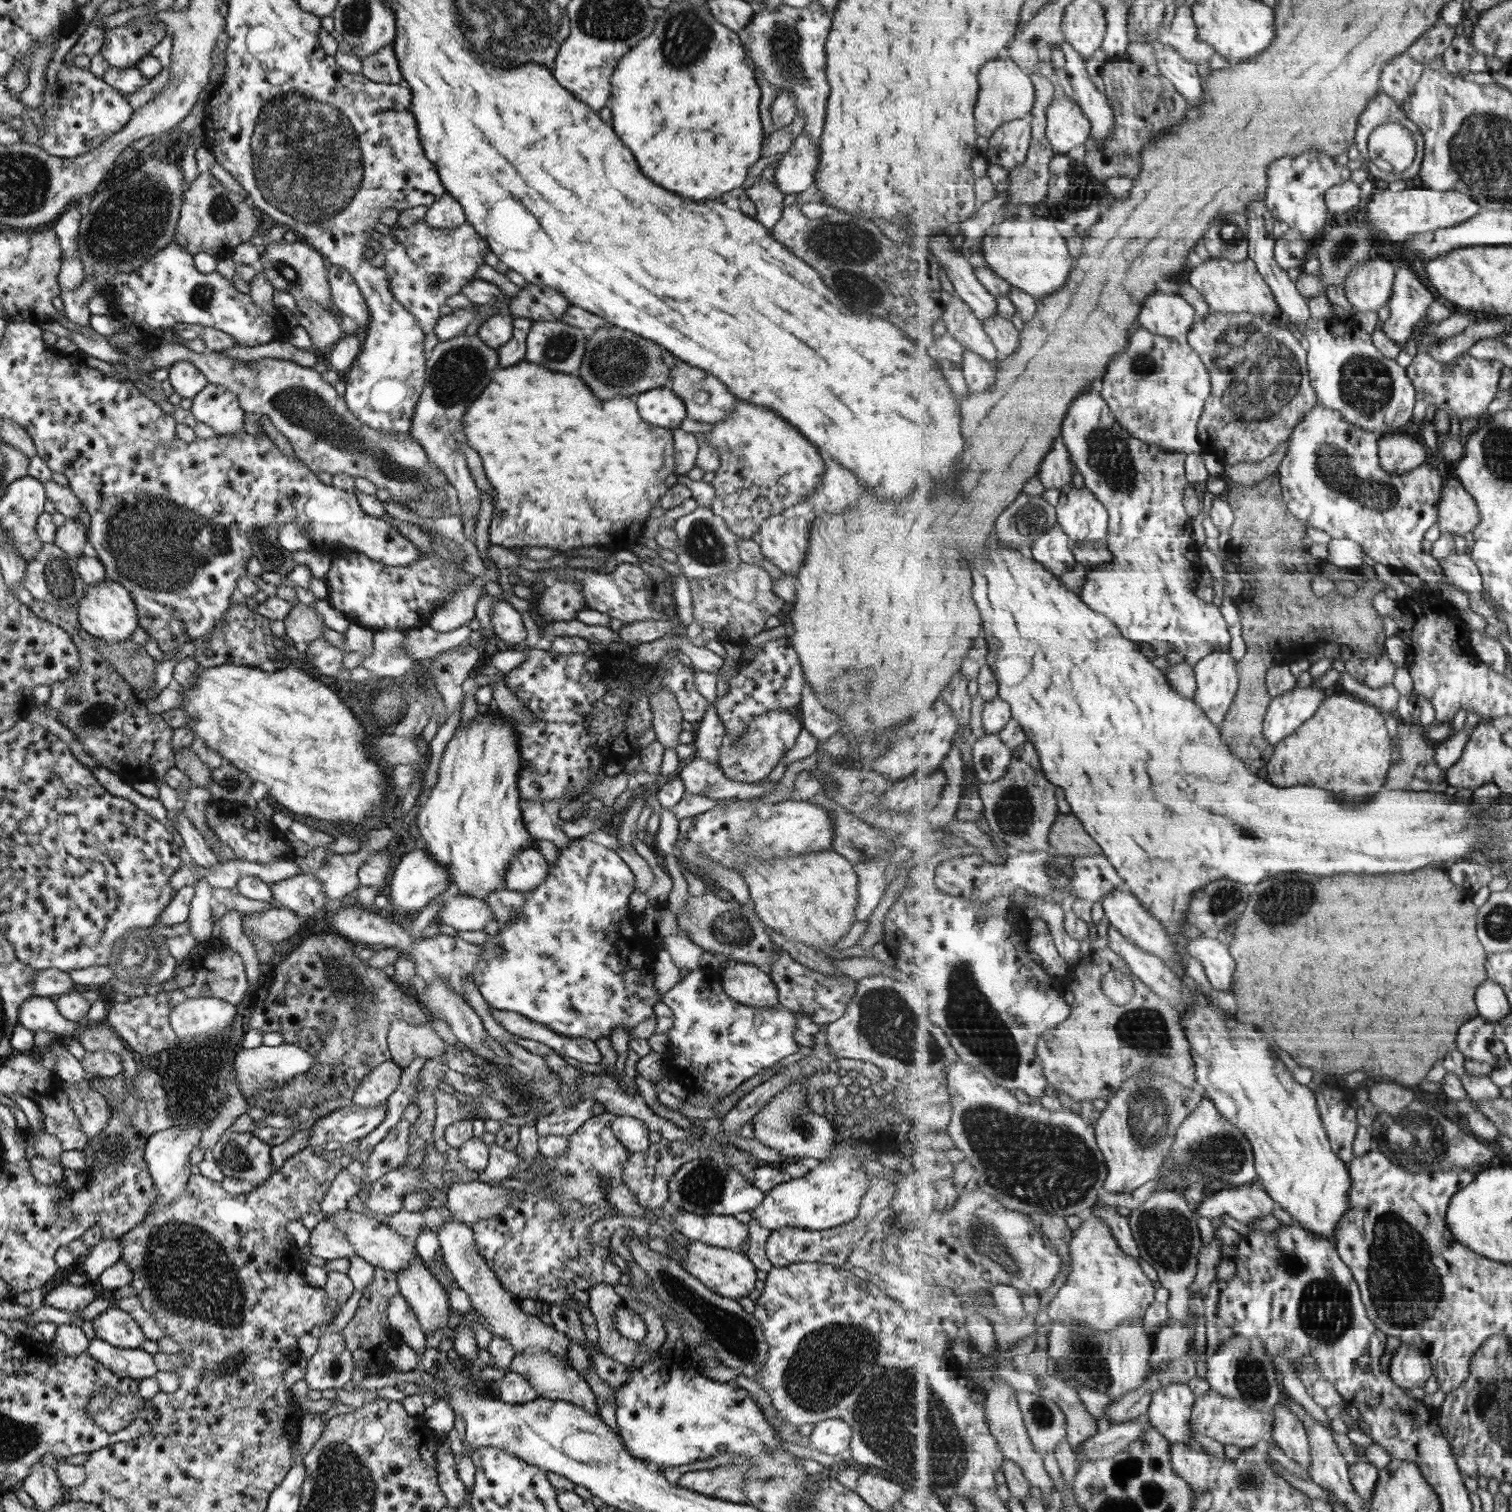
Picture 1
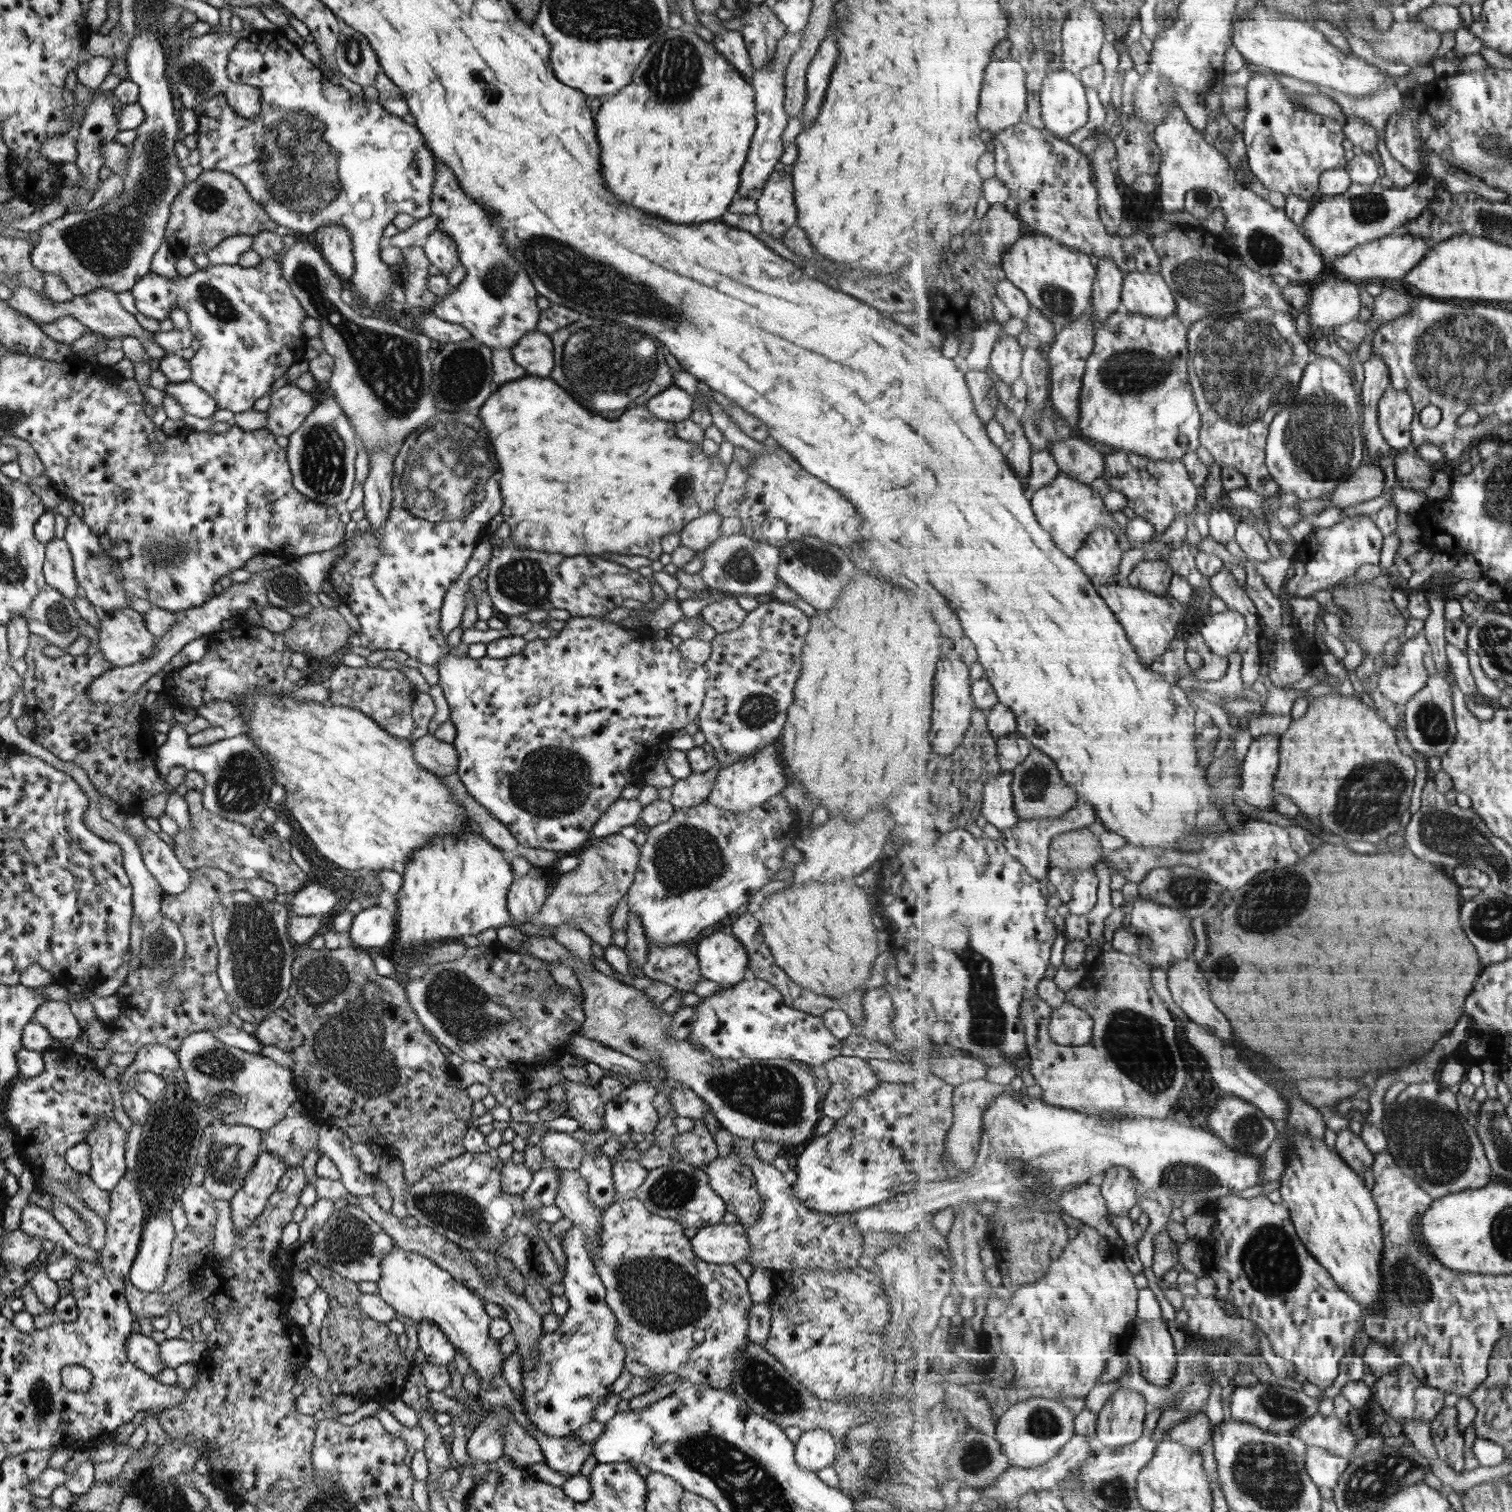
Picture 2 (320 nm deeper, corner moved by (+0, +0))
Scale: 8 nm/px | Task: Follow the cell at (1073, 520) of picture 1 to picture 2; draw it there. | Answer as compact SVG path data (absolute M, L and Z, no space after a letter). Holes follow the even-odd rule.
M1098 526L1094 530L1088 540L1079 549L1075 560L1080 563L1082 569L1089 575L1095 587L1117 585L1118 574L1120 573L1120 566L1122 563L1124 550L1119 542L1119 537L1112 531L1112 528L1104 528Z

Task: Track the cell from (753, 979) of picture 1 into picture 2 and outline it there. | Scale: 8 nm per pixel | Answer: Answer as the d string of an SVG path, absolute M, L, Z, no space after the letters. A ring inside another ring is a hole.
M729 931L700 936L695 956L700 976L729 988L748 972L748 956L742 944Z

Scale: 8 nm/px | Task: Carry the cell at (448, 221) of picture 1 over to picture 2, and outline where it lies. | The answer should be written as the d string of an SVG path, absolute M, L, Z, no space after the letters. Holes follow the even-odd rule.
M433 230L421 248L429 265L434 266L445 278L458 265L457 248L453 239L449 239L441 231Z

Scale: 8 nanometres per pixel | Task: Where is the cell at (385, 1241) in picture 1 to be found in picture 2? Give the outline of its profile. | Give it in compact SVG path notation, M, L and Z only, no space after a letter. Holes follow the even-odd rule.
M391 1247L389 1253L380 1260L380 1277L377 1282L377 1295L397 1314L414 1322L431 1321L445 1335L454 1350L458 1350L467 1360L468 1368L474 1370L478 1380L490 1380L494 1376L502 1376L502 1357L499 1353L498 1340L488 1335L490 1316L485 1313L484 1305L478 1295L458 1283L448 1272L431 1262L426 1256L397 1247Z

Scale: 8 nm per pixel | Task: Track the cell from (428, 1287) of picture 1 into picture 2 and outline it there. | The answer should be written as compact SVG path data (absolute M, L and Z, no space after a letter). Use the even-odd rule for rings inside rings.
M415 1322L419 1349L428 1362L437 1366L445 1366L453 1361L455 1354L452 1344L445 1335L434 1325L434 1322Z

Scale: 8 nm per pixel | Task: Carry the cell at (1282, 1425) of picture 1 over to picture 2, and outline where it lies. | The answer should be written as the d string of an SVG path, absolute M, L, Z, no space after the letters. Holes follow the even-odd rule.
M1307 1446L1306 1466L1317 1486L1334 1490L1350 1465L1347 1459L1322 1447Z

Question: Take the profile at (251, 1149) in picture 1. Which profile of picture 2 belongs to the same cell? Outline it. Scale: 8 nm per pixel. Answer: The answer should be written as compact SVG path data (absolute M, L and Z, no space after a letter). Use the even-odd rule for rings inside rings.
M225 1125L209 1126L201 1132L197 1146L197 1163L203 1169L205 1178L202 1186L213 1200L229 1201L241 1189L245 1176L262 1149L261 1131L249 1126Z

